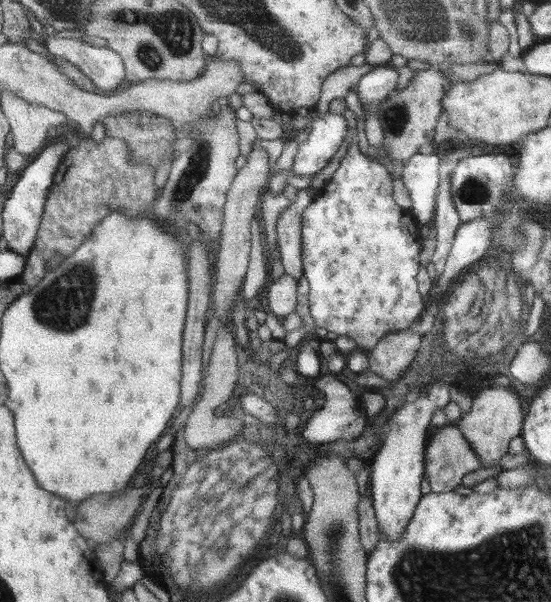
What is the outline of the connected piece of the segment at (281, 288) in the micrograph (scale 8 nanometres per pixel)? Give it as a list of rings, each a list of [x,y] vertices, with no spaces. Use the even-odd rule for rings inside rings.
[[[284,273],[268,288],[268,309],[282,319],[298,307],[298,283],[292,275]]]

